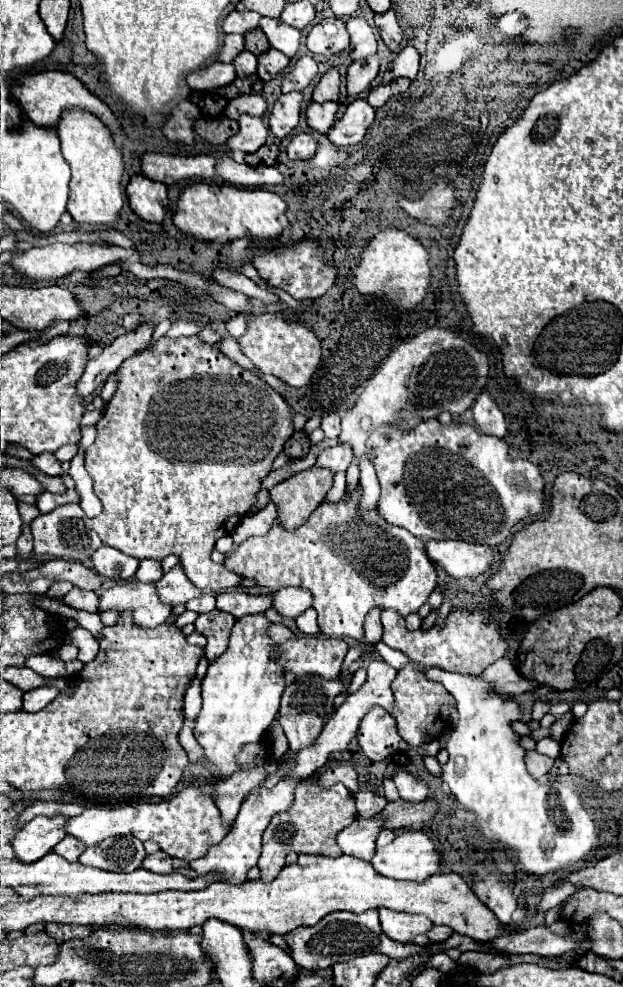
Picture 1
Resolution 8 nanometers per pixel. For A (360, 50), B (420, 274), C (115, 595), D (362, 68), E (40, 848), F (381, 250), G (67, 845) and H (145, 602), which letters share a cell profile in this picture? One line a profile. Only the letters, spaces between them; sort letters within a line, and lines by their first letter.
A
B F
C H
D
E
G

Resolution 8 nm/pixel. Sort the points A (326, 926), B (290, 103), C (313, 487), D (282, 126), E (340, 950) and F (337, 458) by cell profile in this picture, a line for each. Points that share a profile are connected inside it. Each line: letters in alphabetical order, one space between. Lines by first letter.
A E
B D
C
F

